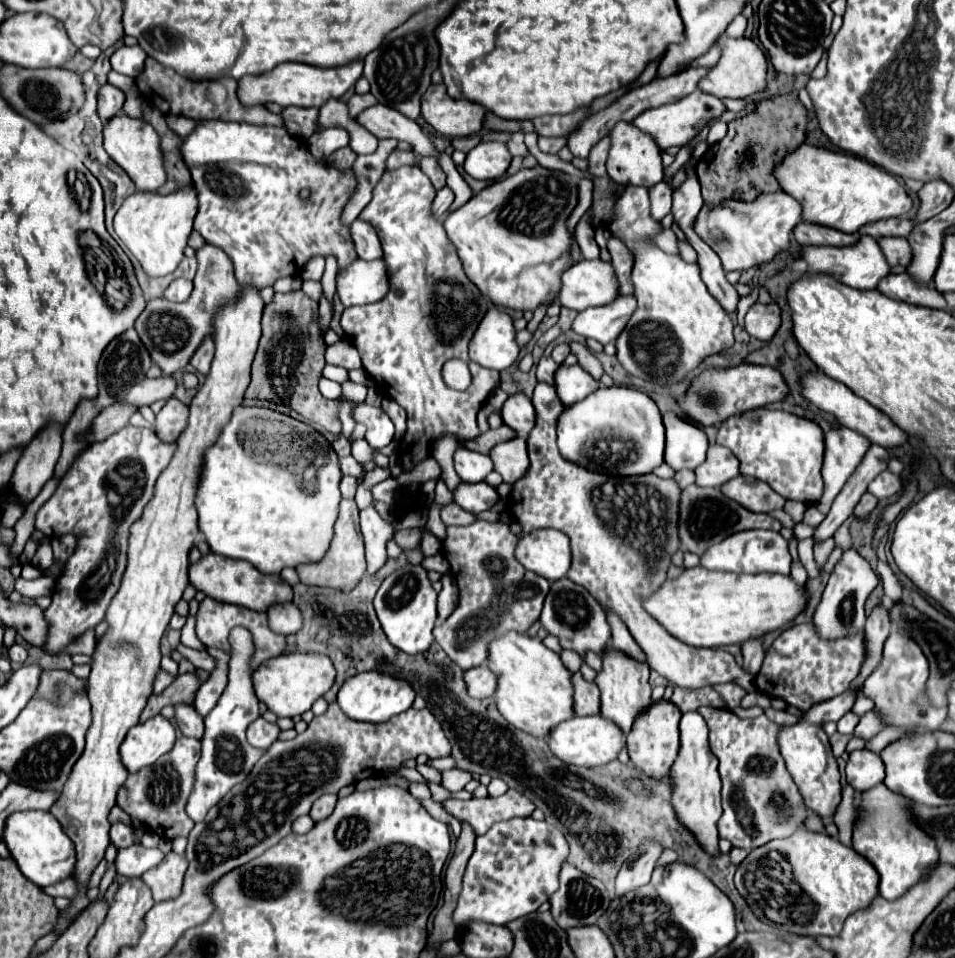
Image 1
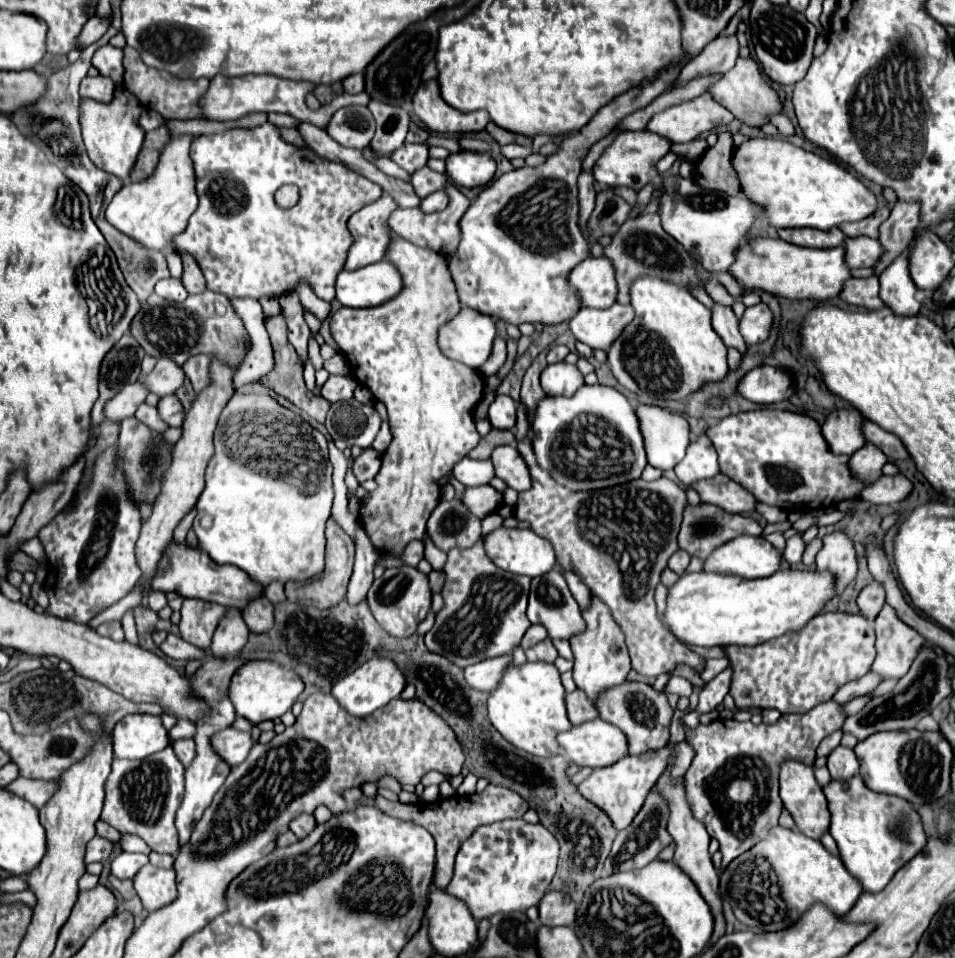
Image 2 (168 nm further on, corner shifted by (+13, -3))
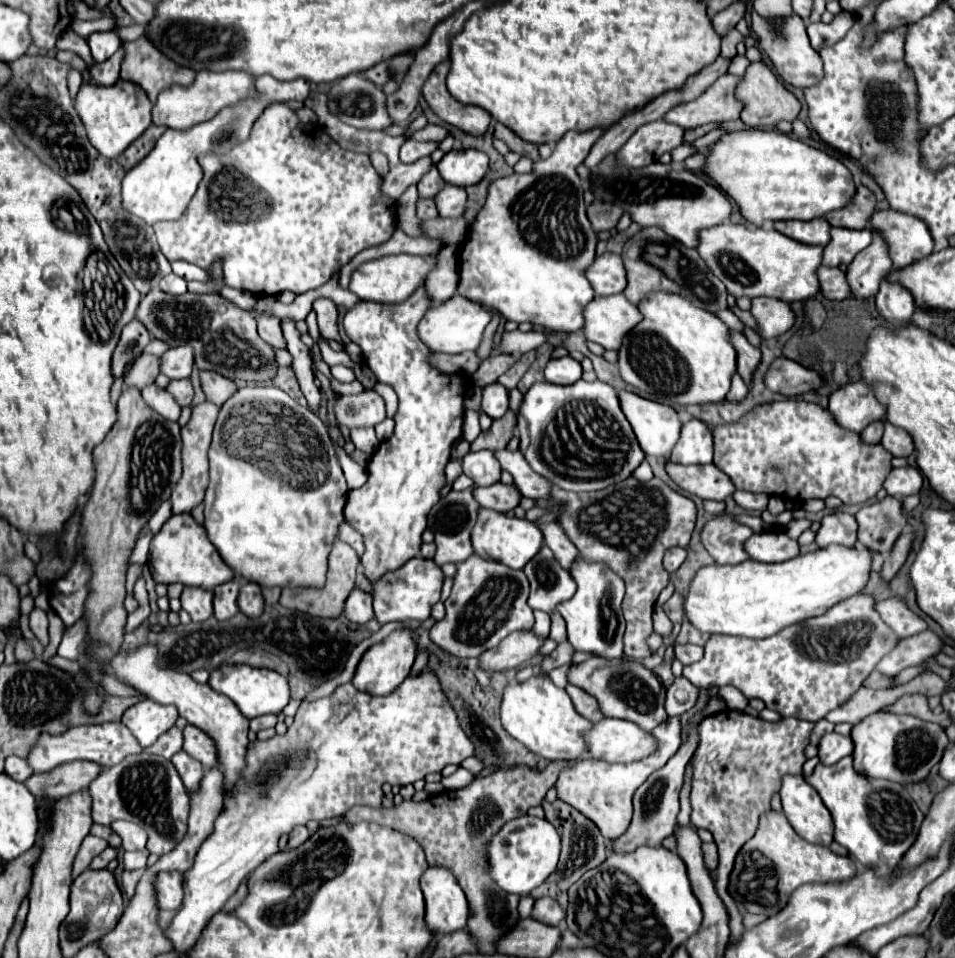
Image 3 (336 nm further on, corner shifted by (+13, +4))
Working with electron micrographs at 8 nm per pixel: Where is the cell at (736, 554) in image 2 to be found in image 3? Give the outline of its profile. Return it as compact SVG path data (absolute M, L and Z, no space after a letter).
M764 531L752 535L746 545L746 553L760 563L782 563L794 559L800 553L796 539L790 539L786 531Z

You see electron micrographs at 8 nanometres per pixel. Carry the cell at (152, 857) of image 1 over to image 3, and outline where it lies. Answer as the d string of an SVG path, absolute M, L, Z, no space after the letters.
M126 851L124 853L124 867L126 869L144 869L148 859L148 851Z

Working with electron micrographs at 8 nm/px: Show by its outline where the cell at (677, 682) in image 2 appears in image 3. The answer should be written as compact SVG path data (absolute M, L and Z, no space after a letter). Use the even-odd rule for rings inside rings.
M858 593L856 597L850 597L850 599L834 605L824 615L794 623L766 639L710 635L710 639L704 645L702 661L684 667L684 677L700 689L734 685L748 699L752 699L752 697L762 699L768 709L780 713L782 717L798 717L798 719L816 723L816 721L824 719L838 705L844 705L860 689L862 681L872 673L872 669L878 665L878 661L884 655L888 655L898 643L898 637L880 619L878 611L874 609L874 603L876 601L872 595ZM802 645L820 645L820 649L816 649L816 653L806 653L806 649Z

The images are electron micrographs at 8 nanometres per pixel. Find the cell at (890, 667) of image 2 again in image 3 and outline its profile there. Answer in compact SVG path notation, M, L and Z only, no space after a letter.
M890 597L890 599L878 601L876 607L878 607L878 613L882 615L882 619L886 621L886 625L890 625L890 629L900 639L922 633L928 627L926 621L920 615L916 615L914 611L910 611L908 605L900 597Z

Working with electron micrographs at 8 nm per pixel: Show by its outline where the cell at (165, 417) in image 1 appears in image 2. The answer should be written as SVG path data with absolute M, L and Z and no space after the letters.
M164 396L158 402L158 414L160 418L172 426L172 428L180 428L182 420L184 420L184 408L180 404L180 400L176 396Z

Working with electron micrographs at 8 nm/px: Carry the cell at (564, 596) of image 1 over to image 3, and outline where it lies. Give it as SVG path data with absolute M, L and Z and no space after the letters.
M542 545L542 549L526 563L526 577L530 581L528 605L532 609L550 613L558 603L576 593L576 581L562 565L558 565L548 545Z

